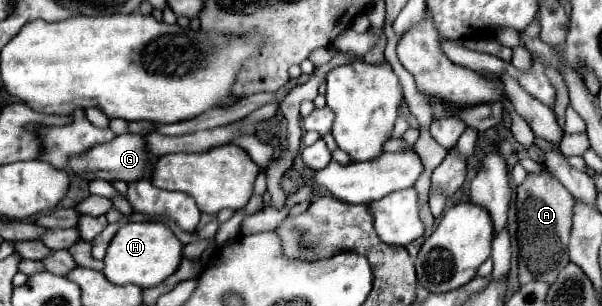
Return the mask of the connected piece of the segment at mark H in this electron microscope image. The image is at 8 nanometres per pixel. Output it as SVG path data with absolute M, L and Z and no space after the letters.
M128 222L122 224L118 234L112 238L106 258L104 258L104 276L118 286L136 284L140 288L152 288L162 284L172 276L182 262L182 242L174 232L162 222Z

